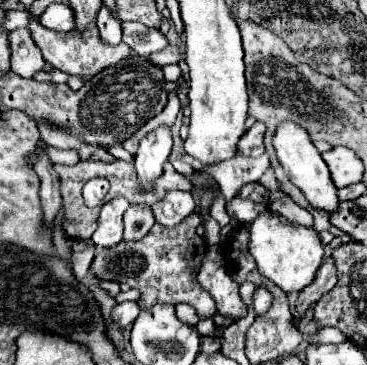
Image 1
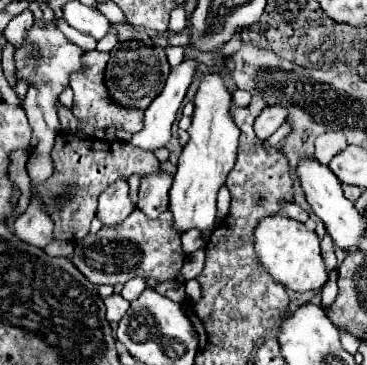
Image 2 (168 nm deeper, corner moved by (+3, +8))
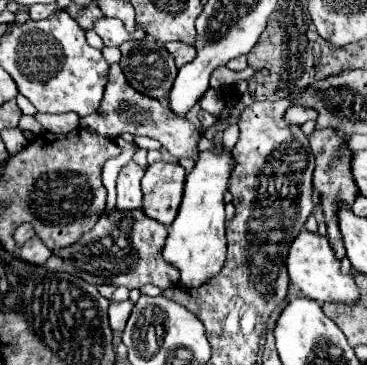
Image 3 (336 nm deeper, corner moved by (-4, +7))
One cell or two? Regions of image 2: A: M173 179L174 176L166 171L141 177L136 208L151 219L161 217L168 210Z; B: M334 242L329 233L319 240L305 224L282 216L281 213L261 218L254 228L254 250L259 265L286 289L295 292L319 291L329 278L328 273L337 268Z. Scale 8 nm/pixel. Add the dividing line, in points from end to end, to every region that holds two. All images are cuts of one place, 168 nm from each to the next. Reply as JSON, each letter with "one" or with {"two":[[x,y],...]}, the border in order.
{"A":"one","B":{"two":[[320,241],[319,253],[327,273]]}}

